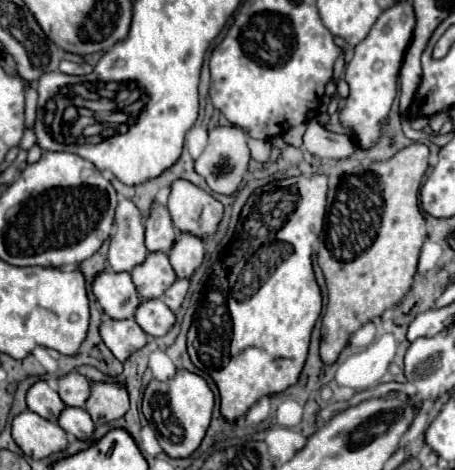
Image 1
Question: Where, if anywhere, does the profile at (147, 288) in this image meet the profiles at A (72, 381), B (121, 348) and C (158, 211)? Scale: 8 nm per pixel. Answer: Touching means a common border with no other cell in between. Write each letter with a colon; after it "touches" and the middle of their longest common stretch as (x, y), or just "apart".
A: apart
B: apart
C: touches (158, 251)

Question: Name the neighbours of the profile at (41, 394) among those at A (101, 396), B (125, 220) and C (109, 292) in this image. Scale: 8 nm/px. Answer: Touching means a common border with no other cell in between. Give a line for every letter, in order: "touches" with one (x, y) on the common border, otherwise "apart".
A: apart
B: apart
C: apart

